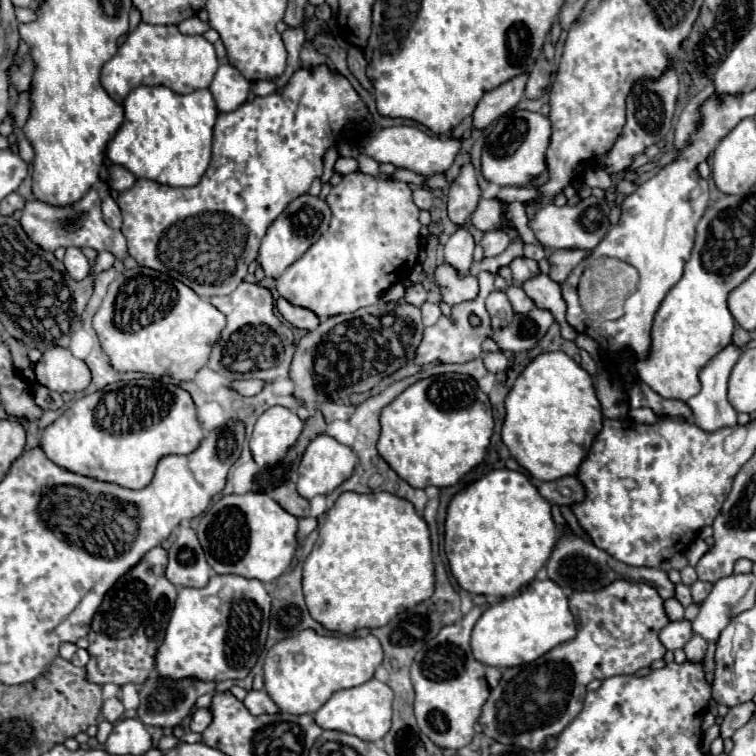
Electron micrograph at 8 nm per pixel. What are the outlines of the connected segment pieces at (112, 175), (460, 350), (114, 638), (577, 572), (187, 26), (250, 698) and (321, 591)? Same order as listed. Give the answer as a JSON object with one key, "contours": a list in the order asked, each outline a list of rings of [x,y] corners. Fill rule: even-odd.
{"contours":[[[[121,165],[109,167],[109,179],[111,179],[111,185],[113,185],[115,191],[125,191],[135,183],[135,175]]],[[[483,271],[479,273],[479,295],[477,299],[473,301],[467,301],[465,305],[457,305],[451,309],[453,317],[457,319],[457,325],[453,325],[445,315],[433,325],[433,327],[427,327],[425,333],[423,333],[423,341],[421,345],[417,347],[417,357],[413,359],[417,365],[427,365],[427,363],[433,363],[433,361],[441,361],[441,363],[465,363],[465,361],[471,361],[471,359],[477,359],[481,357],[481,343],[485,337],[491,337],[493,331],[491,331],[491,325],[489,325],[489,315],[485,311],[485,299],[489,293],[495,291],[495,273],[489,273],[489,271]],[[469,315],[477,315],[481,319],[481,325],[479,327],[473,327],[471,321],[469,321]]],[[[155,547],[127,571],[105,595],[99,611],[93,617],[89,633],[87,679],[97,685],[107,683],[143,683],[155,669],[155,651],[165,637],[171,609],[177,597],[177,587],[165,579],[167,551]]],[[[573,531],[561,533],[561,537],[557,541],[557,547],[553,549],[553,553],[551,553],[551,557],[545,565],[545,573],[551,581],[555,581],[557,585],[567,587],[571,591],[597,591],[597,589],[603,589],[609,583],[617,581],[617,579],[623,579],[623,581],[629,581],[629,583],[649,583],[649,585],[653,585],[653,589],[659,593],[661,599],[673,597],[673,583],[669,581],[665,571],[625,565],[625,563],[617,561],[615,557],[611,557],[607,551],[595,547],[591,541],[581,539]]],[[[199,17],[185,19],[185,21],[183,21],[183,23],[179,23],[177,27],[179,27],[179,31],[181,31],[181,33],[185,33],[185,35],[201,35],[201,33],[205,33],[205,31],[209,29],[209,25],[207,25],[207,23],[203,23]]],[[[249,691],[245,697],[245,707],[253,715],[263,715],[263,713],[277,713],[279,707],[273,703],[273,699],[267,695],[267,691]]],[[[349,491],[349,493],[339,495],[335,505],[327,511],[323,527],[319,527],[319,537],[313,545],[313,551],[309,553],[307,561],[303,563],[303,595],[305,595],[305,603],[307,603],[311,617],[317,623],[321,623],[327,631],[343,633],[343,635],[349,635],[349,633],[359,631],[359,629],[373,629],[373,627],[387,625],[397,614],[411,609],[413,605],[419,605],[425,599],[429,599],[433,595],[433,583],[435,583],[435,577],[433,577],[433,557],[431,557],[431,541],[429,541],[427,523],[423,521],[423,517],[417,515],[415,507],[409,501],[399,499],[399,497],[385,493],[385,491],[373,491],[373,493],[365,493],[365,495]]]]}

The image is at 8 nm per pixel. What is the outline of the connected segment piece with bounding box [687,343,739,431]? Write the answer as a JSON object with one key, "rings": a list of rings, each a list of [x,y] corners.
{"rings":[[[729,343],[699,373],[701,391],[695,397],[691,397],[687,401],[687,405],[693,411],[693,423],[699,425],[703,431],[717,431],[721,427],[733,427],[733,425],[737,425],[737,411],[729,403],[729,399],[727,399],[727,381],[729,381],[729,375],[731,375],[733,365],[737,361],[739,361],[739,349],[733,343]]]}

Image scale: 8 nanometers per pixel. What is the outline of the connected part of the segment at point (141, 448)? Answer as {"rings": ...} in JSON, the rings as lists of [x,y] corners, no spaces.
{"rings":[[[135,379],[107,385],[101,391],[75,401],[61,417],[57,417],[51,425],[43,429],[39,449],[55,465],[71,473],[85,475],[97,481],[111,481],[127,489],[143,489],[151,483],[155,465],[161,457],[171,453],[191,453],[203,437],[203,427],[197,421],[195,405],[187,391],[159,379]]]}

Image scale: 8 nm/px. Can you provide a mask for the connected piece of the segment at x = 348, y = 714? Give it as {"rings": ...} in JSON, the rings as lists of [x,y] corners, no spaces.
{"rings":[[[371,679],[359,687],[337,691],[317,713],[315,721],[323,729],[343,731],[349,735],[355,735],[363,741],[379,741],[383,739],[391,729],[391,715],[393,715],[393,689],[387,683],[381,683],[377,679]]]}

